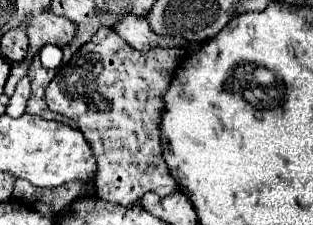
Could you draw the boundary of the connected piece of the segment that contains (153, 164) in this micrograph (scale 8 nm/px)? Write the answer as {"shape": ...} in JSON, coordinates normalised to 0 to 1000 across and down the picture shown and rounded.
{"shape":[[[323,129],[272,191],[214,289],[182,307],[182,333],[144,396],[144,440],[163,493],[208,511],[246,547],[272,618],[291,636],[291,662],[310,698],[310,778],[304,778],[304,867],[399,920],[425,920],[470,849],[502,867],[540,867],[565,849],[565,813],[540,778],[540,751],[521,716],[514,627],[508,627],[508,520],[521,493],[521,413],[553,351],[565,289],[597,253],[591,218],[546,209],[489,209],[476,227],[425,218],[399,173],[387,173],[361,129]]]}

